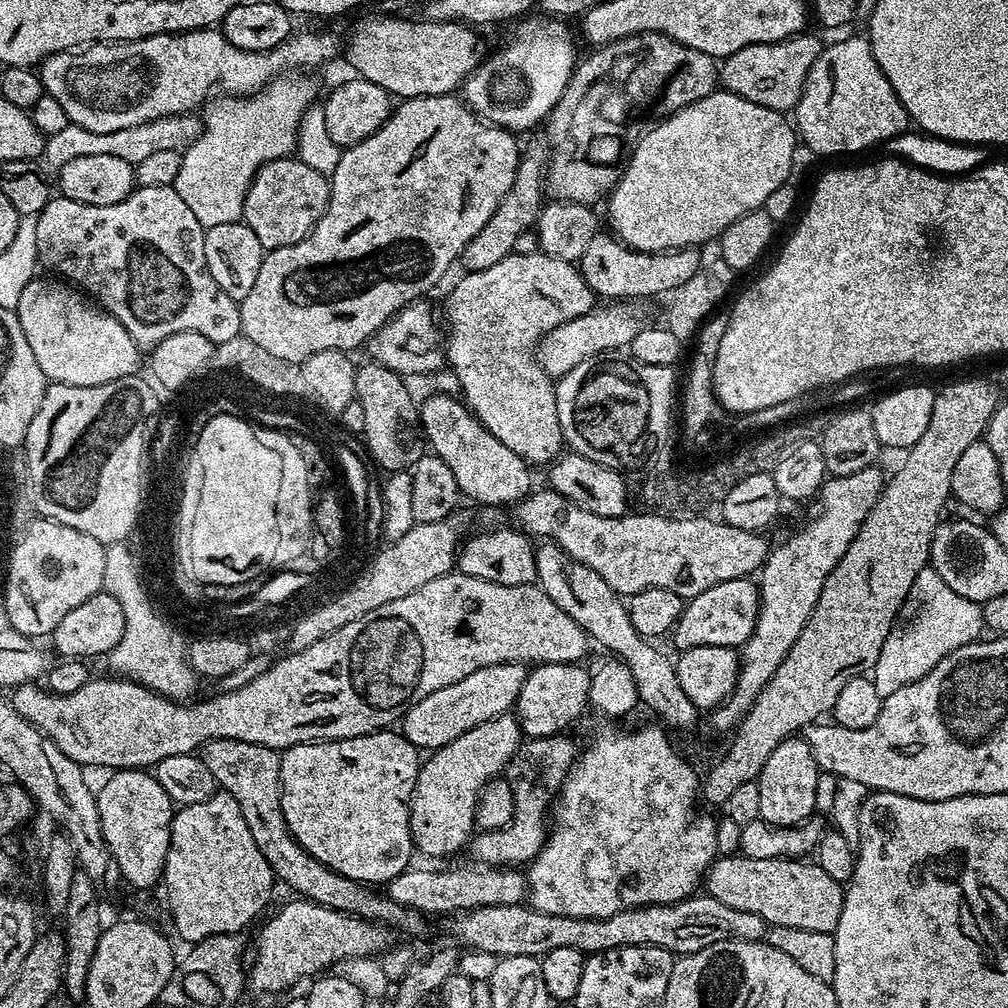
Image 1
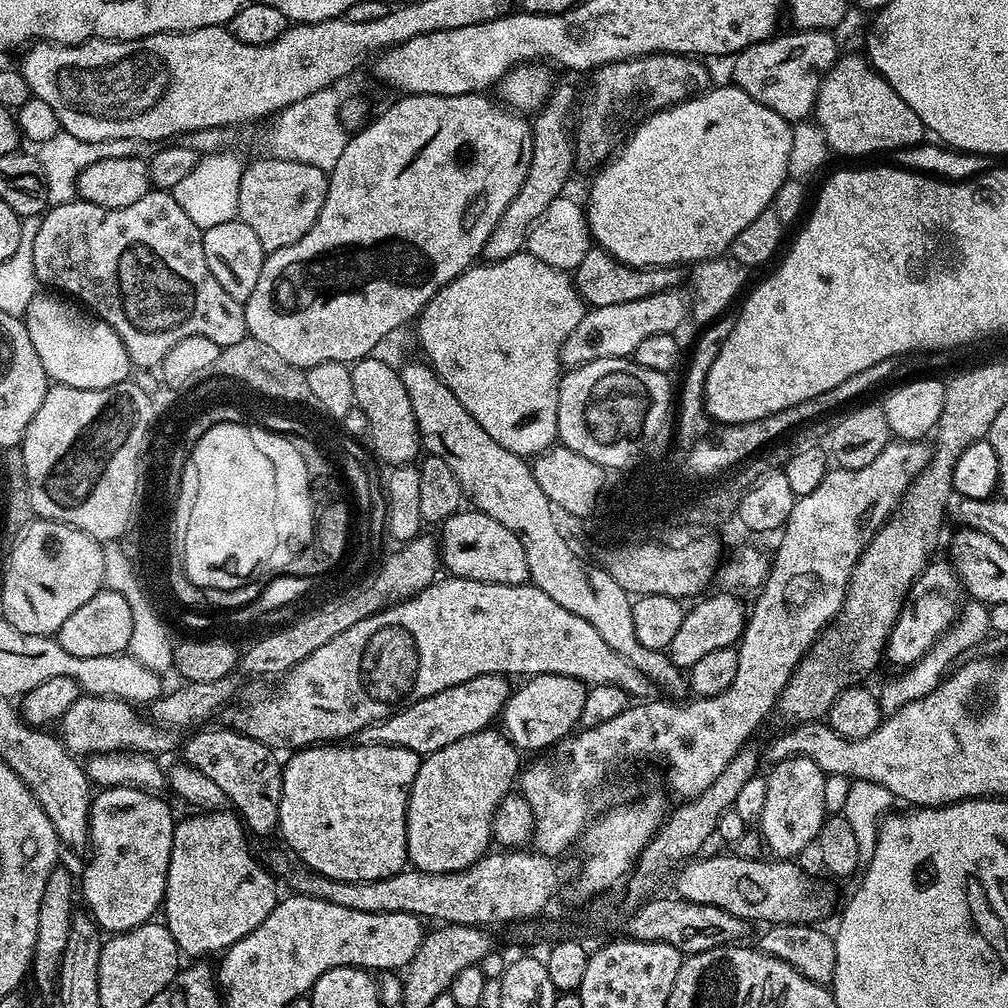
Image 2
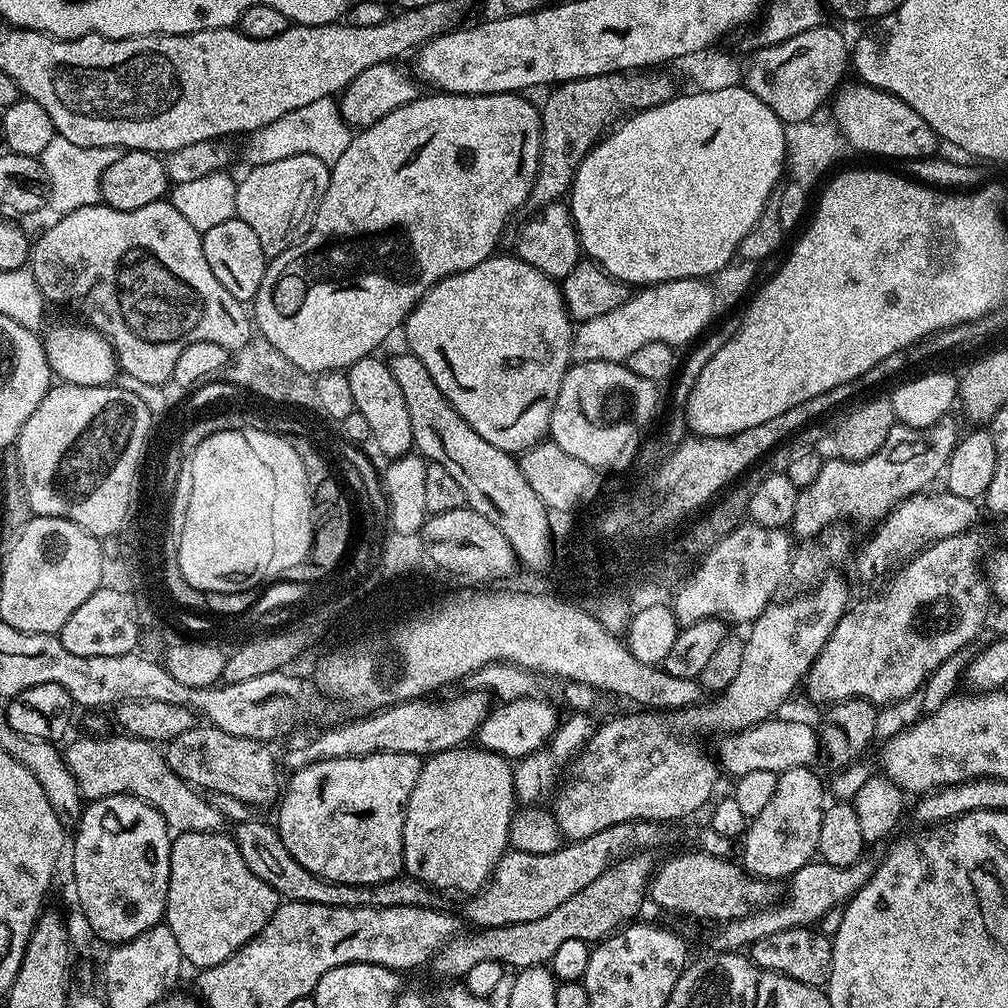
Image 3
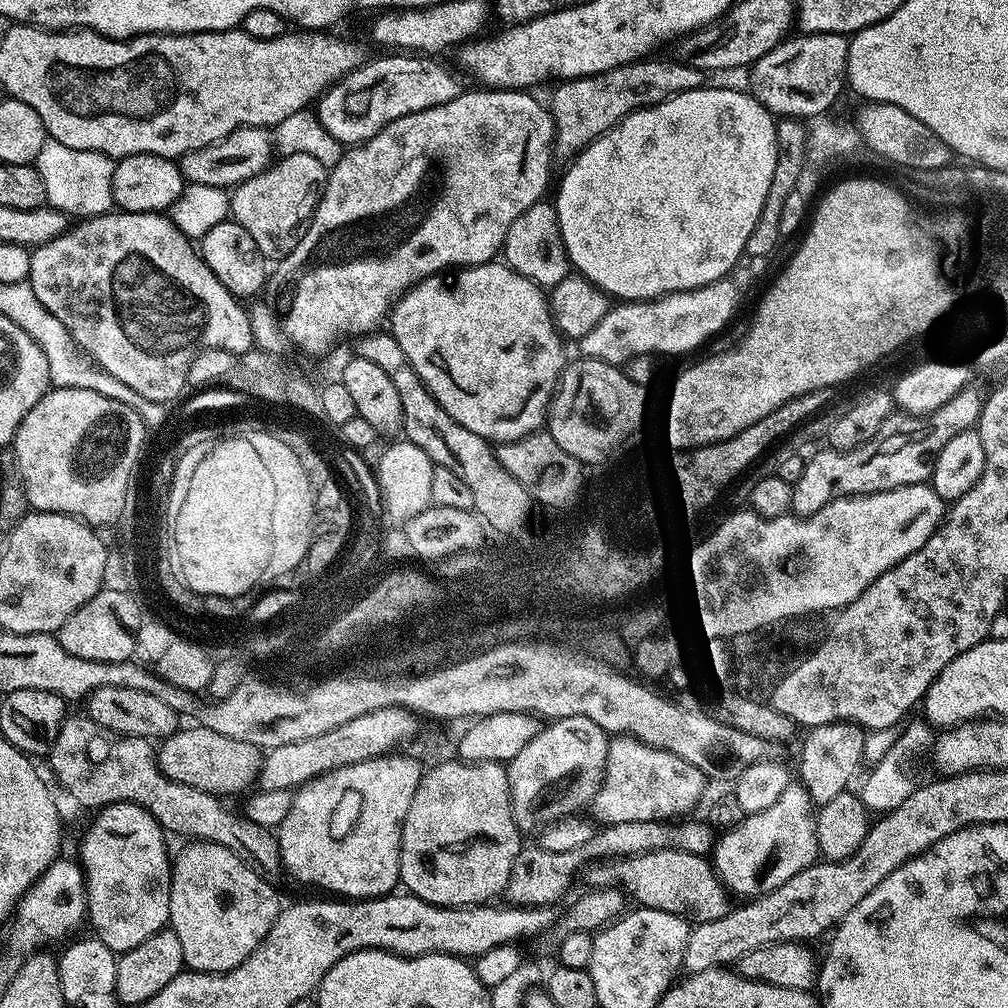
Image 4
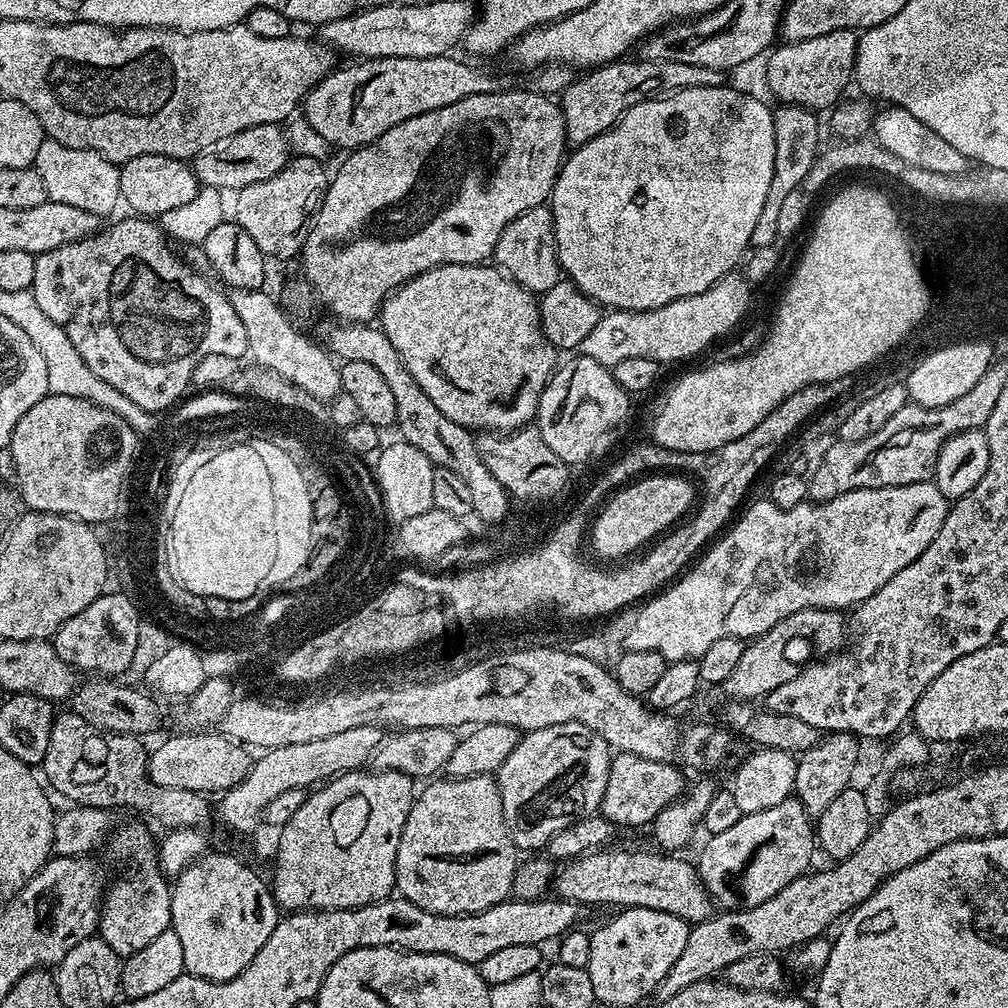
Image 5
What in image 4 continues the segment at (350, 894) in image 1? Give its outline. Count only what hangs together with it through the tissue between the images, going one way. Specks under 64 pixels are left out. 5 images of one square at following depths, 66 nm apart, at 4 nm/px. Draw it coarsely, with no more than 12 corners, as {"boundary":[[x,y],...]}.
{"boundary":[[181,727],[159,745],[166,778],[229,798],[259,781],[250,742]]}

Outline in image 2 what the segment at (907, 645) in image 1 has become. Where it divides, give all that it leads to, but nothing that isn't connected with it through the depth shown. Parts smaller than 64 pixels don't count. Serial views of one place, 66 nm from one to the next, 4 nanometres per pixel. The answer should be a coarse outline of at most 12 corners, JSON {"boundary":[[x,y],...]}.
{"boundary":[[967,603],[916,664],[879,689],[881,713],[897,712],[940,685],[990,636],[988,608]]}

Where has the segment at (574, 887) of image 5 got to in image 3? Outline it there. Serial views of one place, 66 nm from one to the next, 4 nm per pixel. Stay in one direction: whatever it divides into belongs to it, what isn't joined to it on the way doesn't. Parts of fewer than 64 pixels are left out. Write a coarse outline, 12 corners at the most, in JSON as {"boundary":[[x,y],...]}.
{"boundary":[[699,850],[672,856],[650,900],[696,920],[741,920],[777,885]]}

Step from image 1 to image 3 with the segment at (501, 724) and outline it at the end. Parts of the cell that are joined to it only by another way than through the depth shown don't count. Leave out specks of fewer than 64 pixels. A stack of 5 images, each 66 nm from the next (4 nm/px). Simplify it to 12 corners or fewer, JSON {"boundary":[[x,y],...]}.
{"boundary":[[428,756],[404,808],[404,872],[479,892],[518,808],[506,756]]}

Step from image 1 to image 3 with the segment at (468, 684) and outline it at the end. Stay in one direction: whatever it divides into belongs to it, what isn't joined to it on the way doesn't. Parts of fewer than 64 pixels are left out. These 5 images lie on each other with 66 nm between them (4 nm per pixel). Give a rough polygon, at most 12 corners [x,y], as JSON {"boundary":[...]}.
{"boundary":[[489,695],[412,700],[354,718],[286,756],[330,758],[461,747]]}

